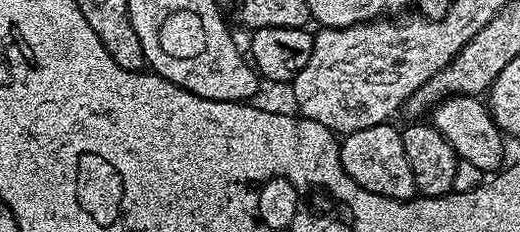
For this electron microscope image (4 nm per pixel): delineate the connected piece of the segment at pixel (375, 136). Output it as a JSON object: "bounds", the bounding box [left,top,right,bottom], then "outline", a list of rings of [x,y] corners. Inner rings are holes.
{"bounds":[338,121,418,201],"outline":[[[387,121],[345,136],[341,140],[338,152],[344,165],[344,173],[348,173],[348,177],[352,177],[356,185],[380,197],[405,201],[415,198],[418,190],[412,177],[412,165],[408,165],[408,157],[404,157],[401,130],[397,126],[394,128],[392,124],[393,122]]]}

